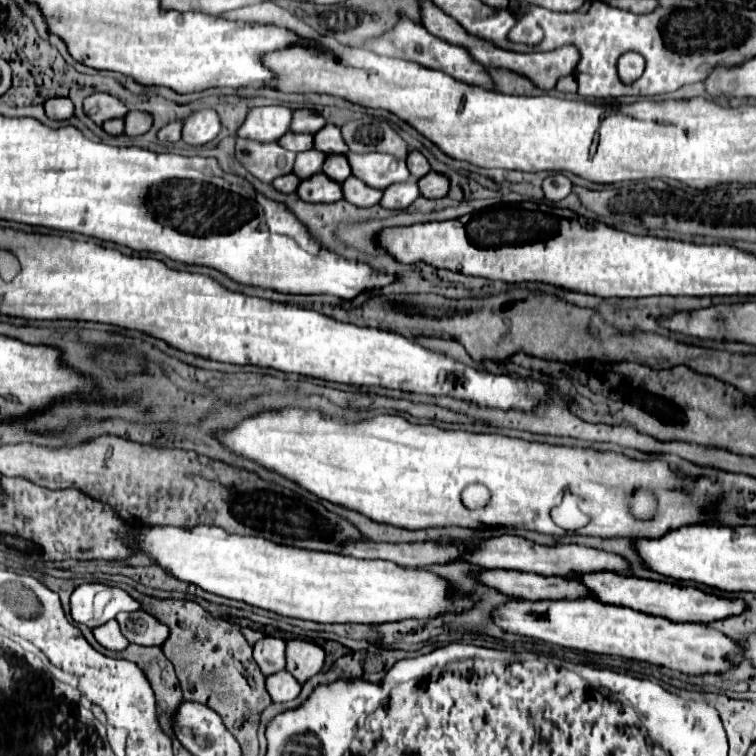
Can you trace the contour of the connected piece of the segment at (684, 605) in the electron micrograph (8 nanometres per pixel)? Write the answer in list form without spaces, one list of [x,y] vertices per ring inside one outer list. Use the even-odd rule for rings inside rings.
[[[595,572],[595,574],[583,574],[579,580],[589,588],[589,592],[605,604],[615,606],[627,606],[637,612],[645,612],[651,616],[663,616],[673,622],[715,622],[719,618],[729,618],[731,614],[743,612],[743,602],[731,602],[731,598],[705,594],[691,586],[679,586],[669,582],[655,582],[655,580],[643,580],[635,576],[623,576],[623,574],[611,574],[611,572]]]

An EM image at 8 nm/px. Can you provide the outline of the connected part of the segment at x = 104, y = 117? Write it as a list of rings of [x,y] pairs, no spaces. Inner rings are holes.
[[[111,94],[87,96],[83,102],[83,110],[97,126],[101,126],[103,122],[107,122],[111,118],[123,118],[127,114],[127,106]]]

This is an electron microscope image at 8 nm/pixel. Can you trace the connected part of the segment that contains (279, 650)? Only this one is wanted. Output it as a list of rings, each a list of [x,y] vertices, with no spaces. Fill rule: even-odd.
[[[271,636],[257,640],[253,646],[253,660],[265,676],[285,670],[285,642]]]

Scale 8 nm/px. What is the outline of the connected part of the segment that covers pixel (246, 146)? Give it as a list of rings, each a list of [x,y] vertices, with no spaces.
[[[237,138],[235,156],[261,182],[273,182],[279,176],[285,176],[293,170],[295,154],[281,148],[277,142],[261,144],[253,140]]]

